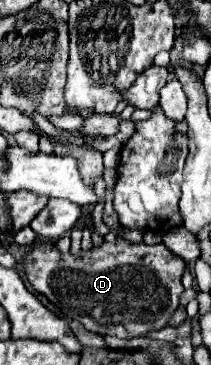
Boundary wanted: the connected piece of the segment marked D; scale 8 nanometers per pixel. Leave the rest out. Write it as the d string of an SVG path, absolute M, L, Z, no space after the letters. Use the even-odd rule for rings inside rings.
M122 237L80 255L60 253L50 243L36 243L26 259L26 277L32 287L60 307L68 321L80 321L88 331L120 339L144 337L168 325L184 291L180 281L184 269L184 259L164 245L130 243Z

